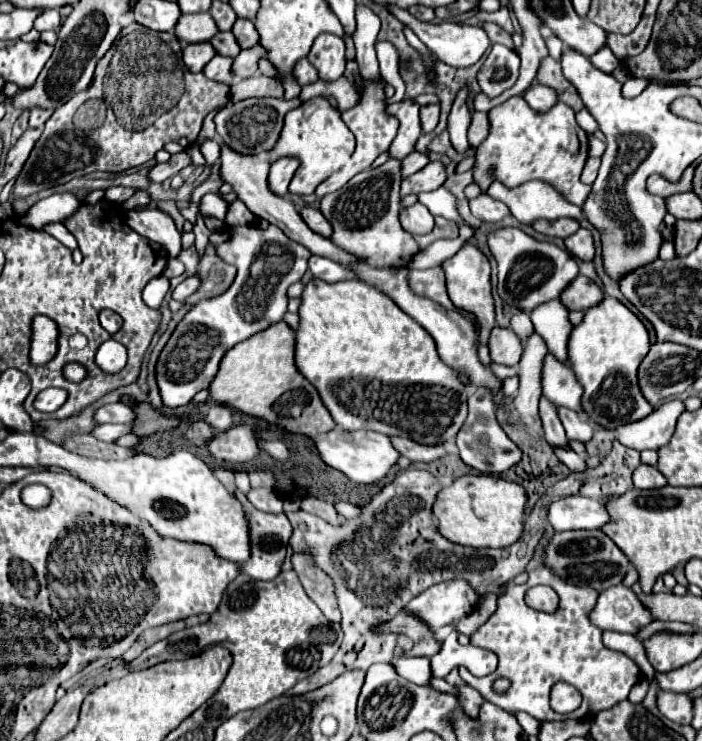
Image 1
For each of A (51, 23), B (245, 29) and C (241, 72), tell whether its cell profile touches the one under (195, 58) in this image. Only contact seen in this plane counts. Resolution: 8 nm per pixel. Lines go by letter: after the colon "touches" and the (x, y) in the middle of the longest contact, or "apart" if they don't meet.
A: apart
B: apart
C: apart

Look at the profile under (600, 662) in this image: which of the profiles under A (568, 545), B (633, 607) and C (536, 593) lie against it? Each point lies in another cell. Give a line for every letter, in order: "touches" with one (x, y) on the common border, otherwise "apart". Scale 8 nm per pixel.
A: touches (568, 582)
B: touches (588, 614)
C: touches (537, 609)

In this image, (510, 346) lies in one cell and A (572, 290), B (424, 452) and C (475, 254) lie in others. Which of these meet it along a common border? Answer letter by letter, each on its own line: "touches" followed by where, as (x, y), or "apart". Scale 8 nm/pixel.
A: apart
B: apart
C: touches (487, 343)

